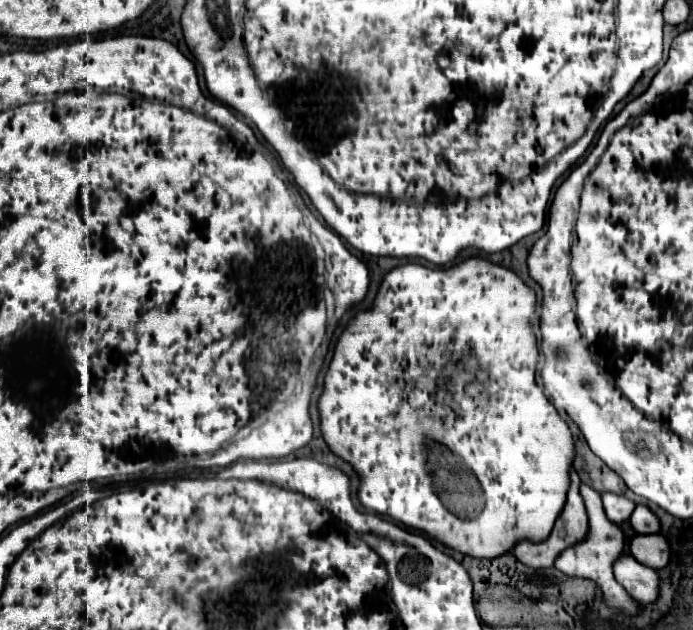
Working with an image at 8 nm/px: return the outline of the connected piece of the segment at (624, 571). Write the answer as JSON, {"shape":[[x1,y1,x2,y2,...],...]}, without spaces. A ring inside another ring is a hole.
{"shape":[[620,555,612,567,616,581,640,603,652,603,658,597,658,575,654,569,638,563,630,555]]}

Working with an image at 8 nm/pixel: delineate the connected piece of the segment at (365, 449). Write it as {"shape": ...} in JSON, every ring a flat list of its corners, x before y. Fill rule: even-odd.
{"shape":[[468,259,452,269,431,269,424,267,424,265,418,265,418,263,408,263,408,265,400,265,400,267,392,269,384,277,384,283,376,295,374,307,370,311,360,311,350,321,350,325,346,327,342,337,338,339,332,363,330,363,326,379,324,379,324,393,318,399,322,435,328,443,328,447,338,457,352,463,354,469,360,473,362,483,360,483,358,497,368,511,388,515,388,517,404,523,406,527,426,531,432,537,446,543,448,547,452,547,460,553,472,555,472,557,480,557,480,559,492,559,492,557,498,557,498,555,510,551,518,539,526,537,526,539,534,541,534,539,546,539,550,535,554,521,560,515,564,501,566,501,568,471,572,467,572,457,574,457,574,439,572,439,572,433,570,433,570,427,566,425,566,421,560,419,556,407,552,403,548,403,546,395,542,393,542,389,538,391,538,385,536,385,534,375,536,375,536,363,538,363,538,345,536,345,536,337,530,327,530,317,534,313,534,305,536,305,536,297,534,297,532,289,526,287,518,275,514,275,512,271,502,269,494,263,488,263,484,259],[439,379,442,385,448,385,446,395,440,395],[422,447,424,447,424,451,428,451,426,465,428,465,428,471,432,471,432,485,428,483,428,473,424,469]]}

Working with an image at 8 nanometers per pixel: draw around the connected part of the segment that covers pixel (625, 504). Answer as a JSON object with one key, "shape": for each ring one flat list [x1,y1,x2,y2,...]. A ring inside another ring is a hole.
{"shape":[[602,493,602,503,604,503,606,517,608,517,612,523,616,523,616,525,624,523,624,521,632,515,632,511,634,511,634,507,636,507,634,501,626,499,626,497,622,497,622,495,614,495,614,493]]}

